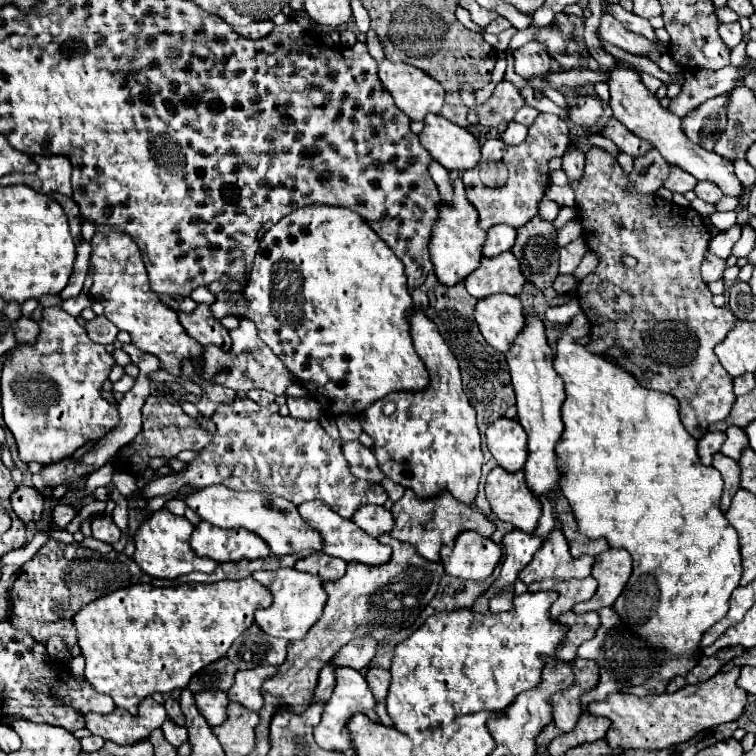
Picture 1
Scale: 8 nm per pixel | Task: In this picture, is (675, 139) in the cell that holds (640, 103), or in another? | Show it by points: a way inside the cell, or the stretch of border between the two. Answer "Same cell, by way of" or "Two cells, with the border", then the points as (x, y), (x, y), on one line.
Same cell, by way of (657, 124)

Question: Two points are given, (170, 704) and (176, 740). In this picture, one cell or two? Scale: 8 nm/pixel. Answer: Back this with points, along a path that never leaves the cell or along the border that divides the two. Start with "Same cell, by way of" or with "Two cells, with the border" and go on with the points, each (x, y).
Two cells, with the border (167, 719), (170, 719), (172, 722), (174, 722), (174, 724), (185, 727)

